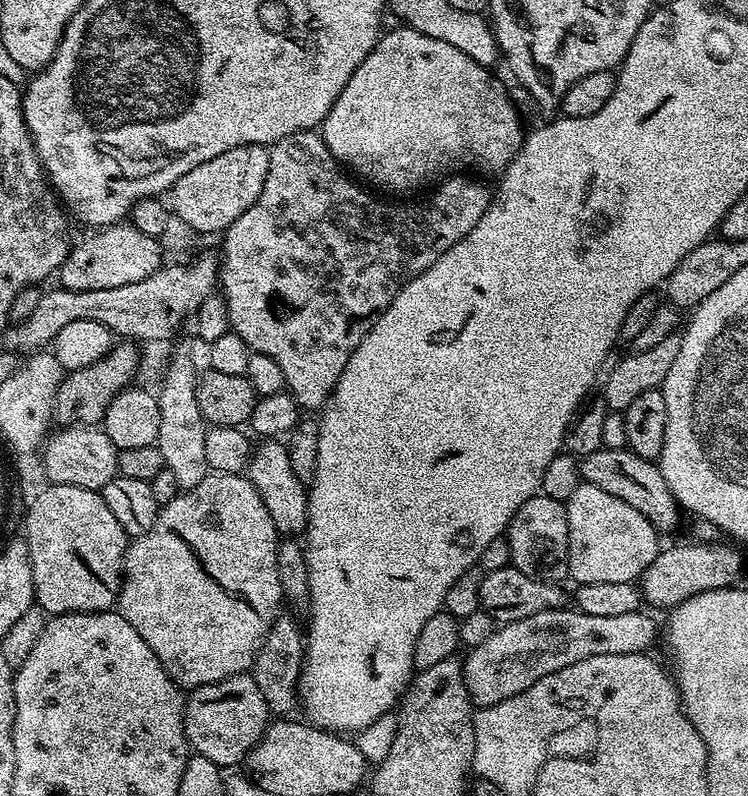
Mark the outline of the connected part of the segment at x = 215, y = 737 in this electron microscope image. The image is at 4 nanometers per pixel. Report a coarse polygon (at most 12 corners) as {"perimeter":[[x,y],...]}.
{"perimeter":[[251,674],[184,702],[189,749],[228,770],[268,729]]}

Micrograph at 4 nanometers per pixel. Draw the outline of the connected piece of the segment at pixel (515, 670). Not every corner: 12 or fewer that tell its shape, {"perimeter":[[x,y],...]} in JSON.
{"perimeter":[[568,606],[501,625],[463,661],[475,707],[600,654],[649,651],[645,611]]}

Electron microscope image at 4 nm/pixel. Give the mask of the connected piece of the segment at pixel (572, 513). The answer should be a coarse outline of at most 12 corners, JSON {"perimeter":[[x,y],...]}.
{"perimeter":[[580,483],[568,576],[639,581],[662,547],[634,506]]}

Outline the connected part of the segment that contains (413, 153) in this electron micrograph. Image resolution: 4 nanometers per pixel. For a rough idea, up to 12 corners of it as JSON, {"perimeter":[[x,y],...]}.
{"perimeter":[[381,35],[326,114],[332,157],[412,192],[503,173],[526,135],[458,46]]}

